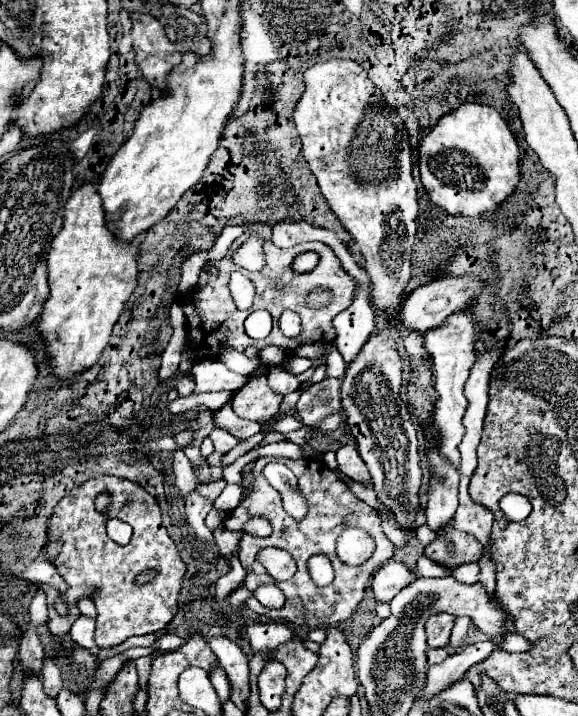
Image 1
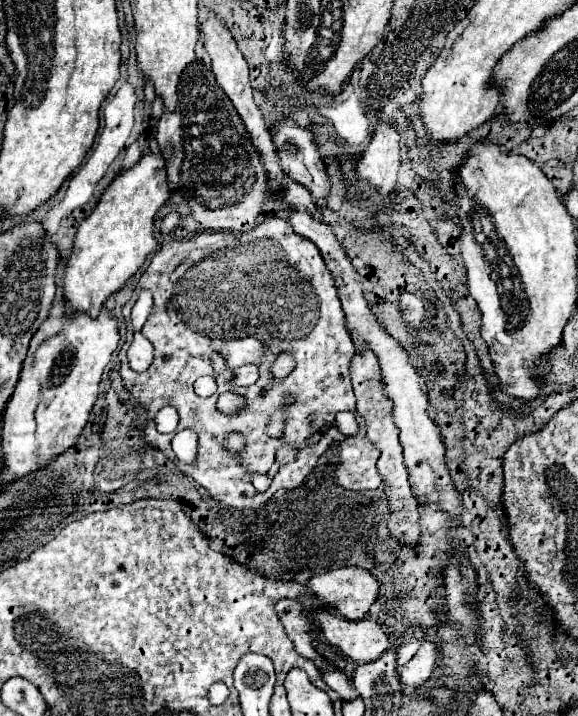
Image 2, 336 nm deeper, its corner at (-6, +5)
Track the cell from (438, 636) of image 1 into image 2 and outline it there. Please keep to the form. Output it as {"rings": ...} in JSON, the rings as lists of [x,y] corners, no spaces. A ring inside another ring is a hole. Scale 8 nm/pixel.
{"rings":[[[424,638],[416,656],[400,668],[400,680],[406,682],[408,686],[420,686],[424,680],[430,678],[436,656],[438,656],[438,644]]]}

